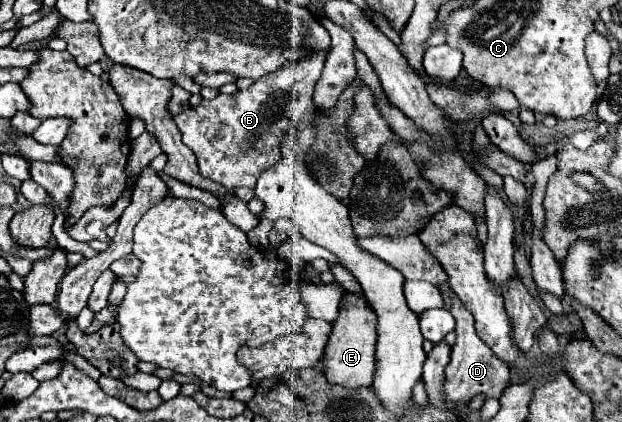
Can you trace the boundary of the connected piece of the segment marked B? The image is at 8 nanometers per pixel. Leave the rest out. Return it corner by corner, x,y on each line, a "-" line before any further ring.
325,54
287,62
275,72
255,80
247,90
217,94
213,100
201,100
201,104
179,112
175,122
183,134
183,144
197,156
199,172
229,190
239,186
255,188
261,172
279,162
283,140
293,132
293,118
309,116
315,110
311,96
323,62

